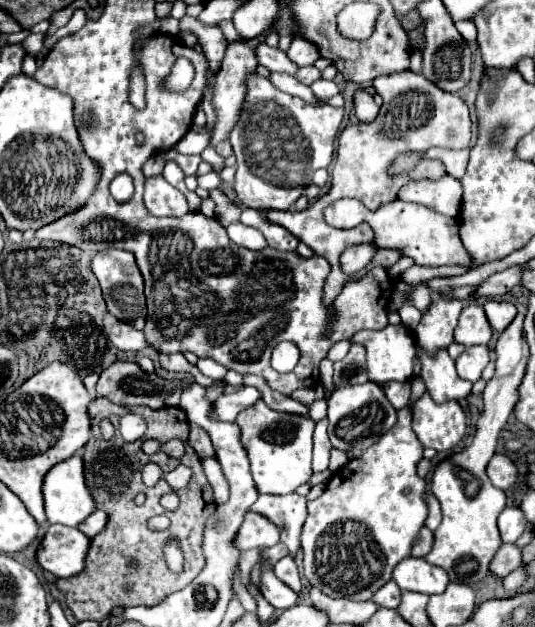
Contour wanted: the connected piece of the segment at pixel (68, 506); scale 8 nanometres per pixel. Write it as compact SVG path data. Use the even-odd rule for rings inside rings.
M81 452L73 454L73 458L67 458L53 466L43 484L43 496L45 496L45 512L49 518L49 524L65 524L65 526L77 526L81 524L89 514L95 512L93 496L89 494L89 488L85 486L83 476L83 458Z

